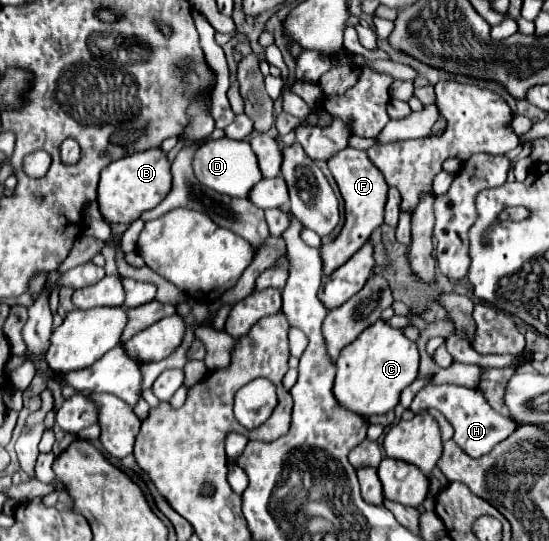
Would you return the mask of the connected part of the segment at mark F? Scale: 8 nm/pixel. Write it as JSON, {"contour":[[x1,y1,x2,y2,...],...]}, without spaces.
{"contour":[[346,147,344,151,336,153,330,161,328,167,338,183,338,189,344,197,344,211,346,211,346,223,340,231,340,235,336,237,336,241,332,241,330,245,322,245,322,259,324,259,324,273,332,273,336,271,340,265,344,265,358,249,362,249,362,245,368,241,370,233,380,227,384,223,384,203,386,203,386,191,388,185,384,181,384,175,380,173,380,169,370,161,370,157,366,155,366,151,362,149,354,149,354,147]]}

